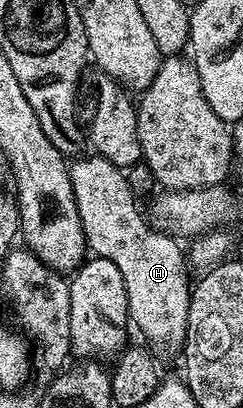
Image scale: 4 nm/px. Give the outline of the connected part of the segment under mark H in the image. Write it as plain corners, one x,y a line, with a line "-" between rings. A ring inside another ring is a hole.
98,155
80,156
78,159
72,160
69,165
69,172
71,174
71,182
73,183
73,199
77,203
77,215
81,215
81,227
83,228
83,240
86,248
90,250
94,256
104,257
109,259
117,267
117,271
121,271
121,279
125,279
125,295
127,296
127,316
133,322
137,328
143,332
142,340
146,342
148,346
156,354
161,353
175,353
178,354
183,348
183,340
187,338
187,316
189,315
189,299
191,298
191,290
193,288
192,278
187,278
189,274
189,261
185,256
185,249
178,245
180,242
176,240
174,236
166,237
163,233
158,233
155,229
150,229
147,226
147,221
143,218
143,213
139,210
139,205
135,202
135,193
131,190
131,185
127,182
128,174
124,170
118,169
113,163
109,163
109,159

